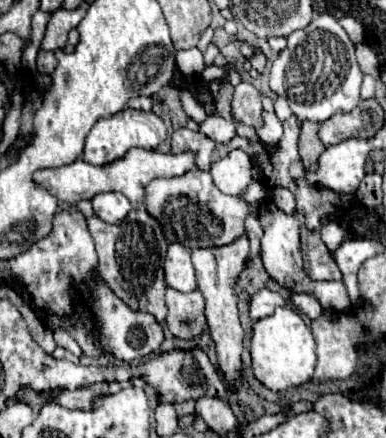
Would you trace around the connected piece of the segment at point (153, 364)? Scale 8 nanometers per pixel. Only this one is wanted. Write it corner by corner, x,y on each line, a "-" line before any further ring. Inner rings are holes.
173,350
173,352
165,352
165,354
155,356
147,364
117,366
117,380
129,380
129,378
139,378
139,376
153,386
153,390
159,396
159,402
171,402
173,404
173,402
183,402
189,398
195,400
201,396
225,398
225,386
219,380
213,364
209,362
209,358
203,350
191,350
191,352

